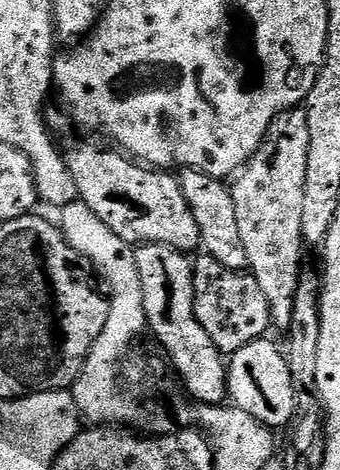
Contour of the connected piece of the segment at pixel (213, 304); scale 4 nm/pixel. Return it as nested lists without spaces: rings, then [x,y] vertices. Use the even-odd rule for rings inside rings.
[[[204,253],[203,258],[195,258],[193,262],[193,308],[201,328],[209,332],[209,336],[215,342],[215,347],[225,356],[236,354],[245,344],[264,337],[267,329],[272,329],[271,309],[269,300],[265,300],[265,292],[261,292],[261,284],[257,284],[254,274],[233,268],[225,268],[213,257]]]

